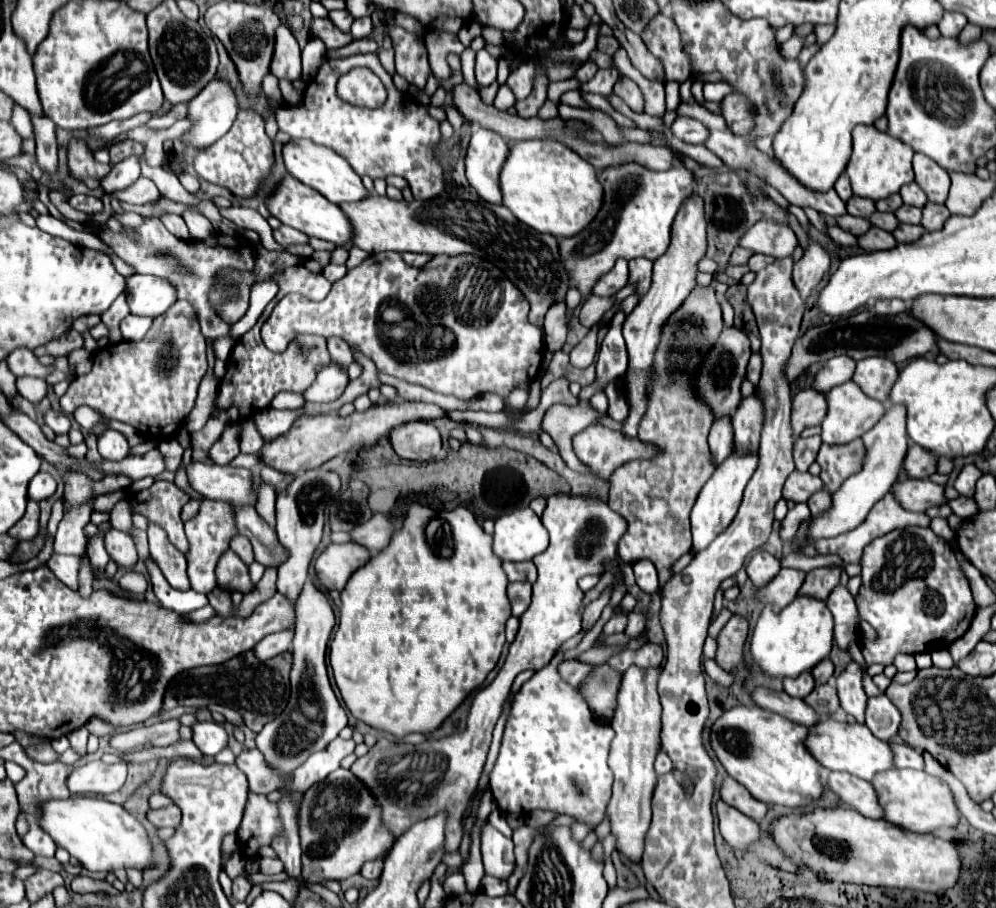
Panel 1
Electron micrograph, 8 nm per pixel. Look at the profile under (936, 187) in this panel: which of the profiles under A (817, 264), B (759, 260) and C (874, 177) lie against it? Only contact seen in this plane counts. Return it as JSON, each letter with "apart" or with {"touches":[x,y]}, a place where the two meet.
{"A":"apart","B":"apart","C":{"touches":[912,166]}}

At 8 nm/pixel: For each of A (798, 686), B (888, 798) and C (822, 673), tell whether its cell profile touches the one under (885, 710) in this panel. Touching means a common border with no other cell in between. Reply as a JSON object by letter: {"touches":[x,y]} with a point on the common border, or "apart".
{"A":"apart","B":"apart","C":"apart"}

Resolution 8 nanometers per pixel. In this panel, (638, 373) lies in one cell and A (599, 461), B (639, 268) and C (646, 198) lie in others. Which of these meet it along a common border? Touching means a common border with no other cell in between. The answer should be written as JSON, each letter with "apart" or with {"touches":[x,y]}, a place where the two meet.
{"A":{"touches":[628,435]},"B":{"touches":[650,279]},"C":{"touches":[671,226]}}

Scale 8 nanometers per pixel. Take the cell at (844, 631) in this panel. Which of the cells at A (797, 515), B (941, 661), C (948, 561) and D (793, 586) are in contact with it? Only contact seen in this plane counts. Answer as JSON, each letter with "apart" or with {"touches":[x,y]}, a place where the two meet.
{"A":"apart","B":"apart","C":{"touches":[856,608]},"D":"apart"}

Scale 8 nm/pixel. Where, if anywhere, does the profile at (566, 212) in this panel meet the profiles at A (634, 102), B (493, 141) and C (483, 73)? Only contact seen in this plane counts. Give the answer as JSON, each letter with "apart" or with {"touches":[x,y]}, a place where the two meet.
{"A":"apart","B":{"touches":[499,177]},"C":"apart"}

